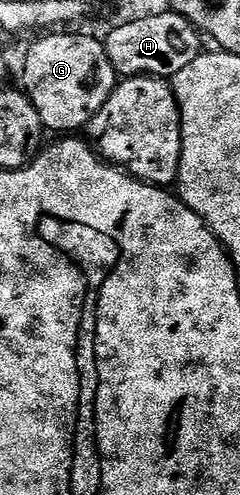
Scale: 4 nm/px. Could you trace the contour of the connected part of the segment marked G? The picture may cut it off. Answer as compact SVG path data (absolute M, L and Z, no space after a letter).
M47 32L27 50L27 59L23 62L23 83L28 100L37 108L37 116L41 116L44 127L48 131L79 132L97 116L97 112L109 100L109 96L117 85L117 75L107 55L107 47L102 41L90 38L87 34L65 34L69 32Z

